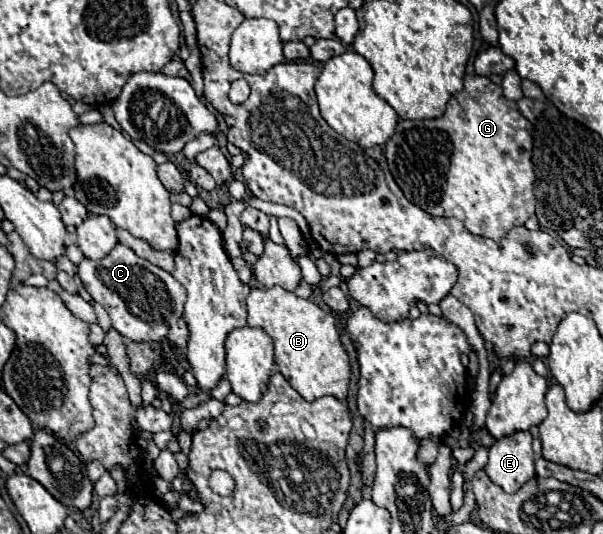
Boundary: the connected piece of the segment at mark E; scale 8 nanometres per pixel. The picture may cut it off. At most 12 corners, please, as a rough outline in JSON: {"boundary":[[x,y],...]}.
{"boundary":[[531,433],[489,449],[489,479],[507,493],[535,477]]}

